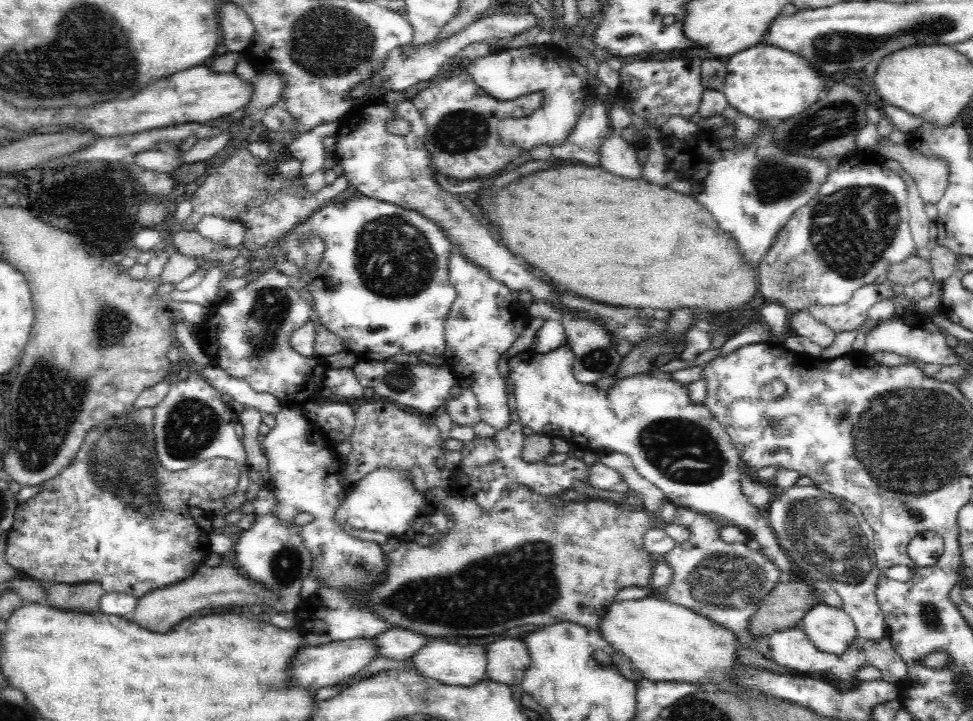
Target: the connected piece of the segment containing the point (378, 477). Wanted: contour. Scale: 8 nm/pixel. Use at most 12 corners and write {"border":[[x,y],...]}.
{"border":[[378,468],[336,519],[414,541],[436,509],[407,474]]}

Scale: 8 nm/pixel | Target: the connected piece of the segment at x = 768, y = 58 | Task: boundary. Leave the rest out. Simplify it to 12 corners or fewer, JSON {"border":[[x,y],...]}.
{"border":[[756,44],[724,64],[729,106],[761,122],[818,100],[806,60]]}

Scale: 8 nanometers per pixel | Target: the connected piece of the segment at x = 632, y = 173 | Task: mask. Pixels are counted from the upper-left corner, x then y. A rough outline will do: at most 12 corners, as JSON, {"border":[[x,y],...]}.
{"border":[[612,130],[602,168],[628,180],[643,178],[633,144]]}

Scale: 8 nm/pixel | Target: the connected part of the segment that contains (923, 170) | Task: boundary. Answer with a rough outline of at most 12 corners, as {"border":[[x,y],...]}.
{"border":[[889,137],[873,153],[898,161],[914,178],[923,202],[937,203],[950,164]]}

